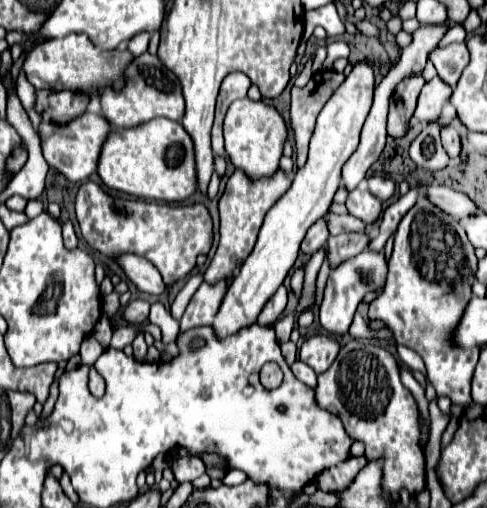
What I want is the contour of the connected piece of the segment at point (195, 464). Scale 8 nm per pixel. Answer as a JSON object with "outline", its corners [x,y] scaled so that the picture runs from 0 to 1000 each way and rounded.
{"outline":[[[359,902],[351,925],[363,949],[380,949],[380,945],[400,945],[413,933],[421,933],[421,913],[409,902]]]}

